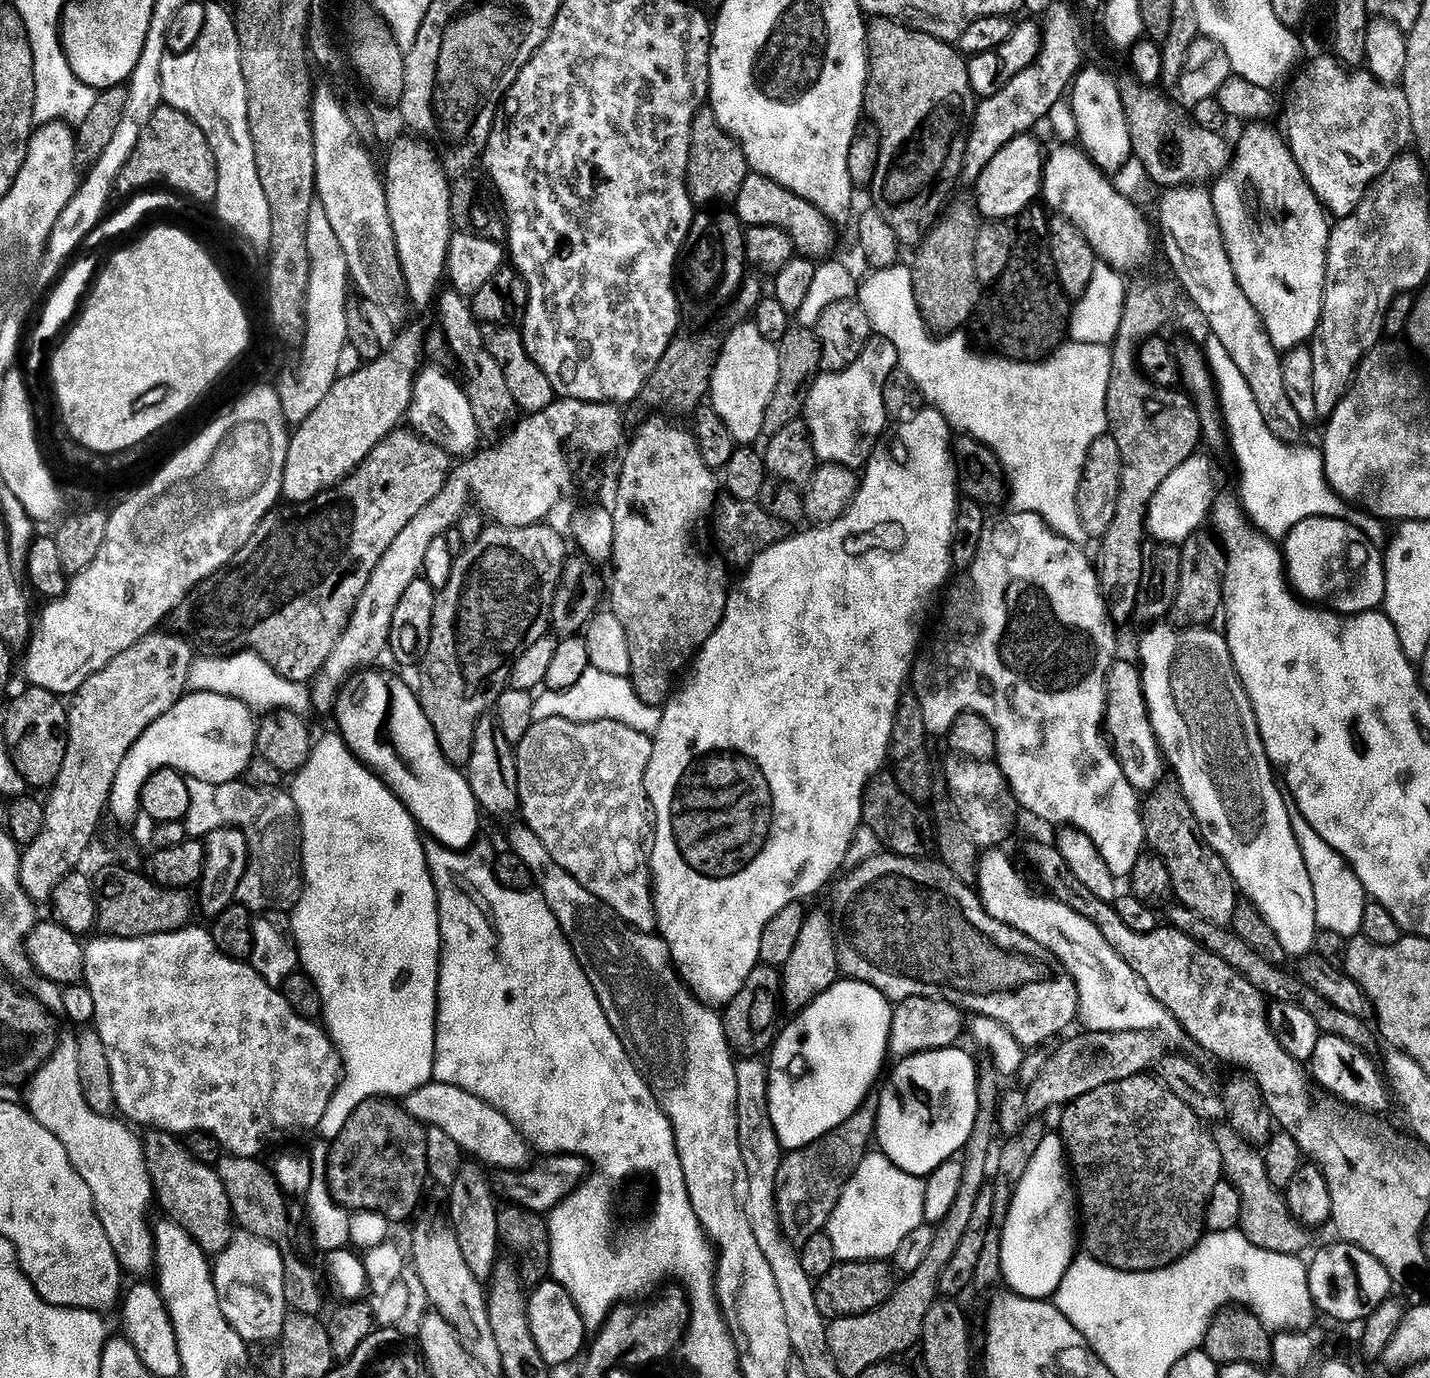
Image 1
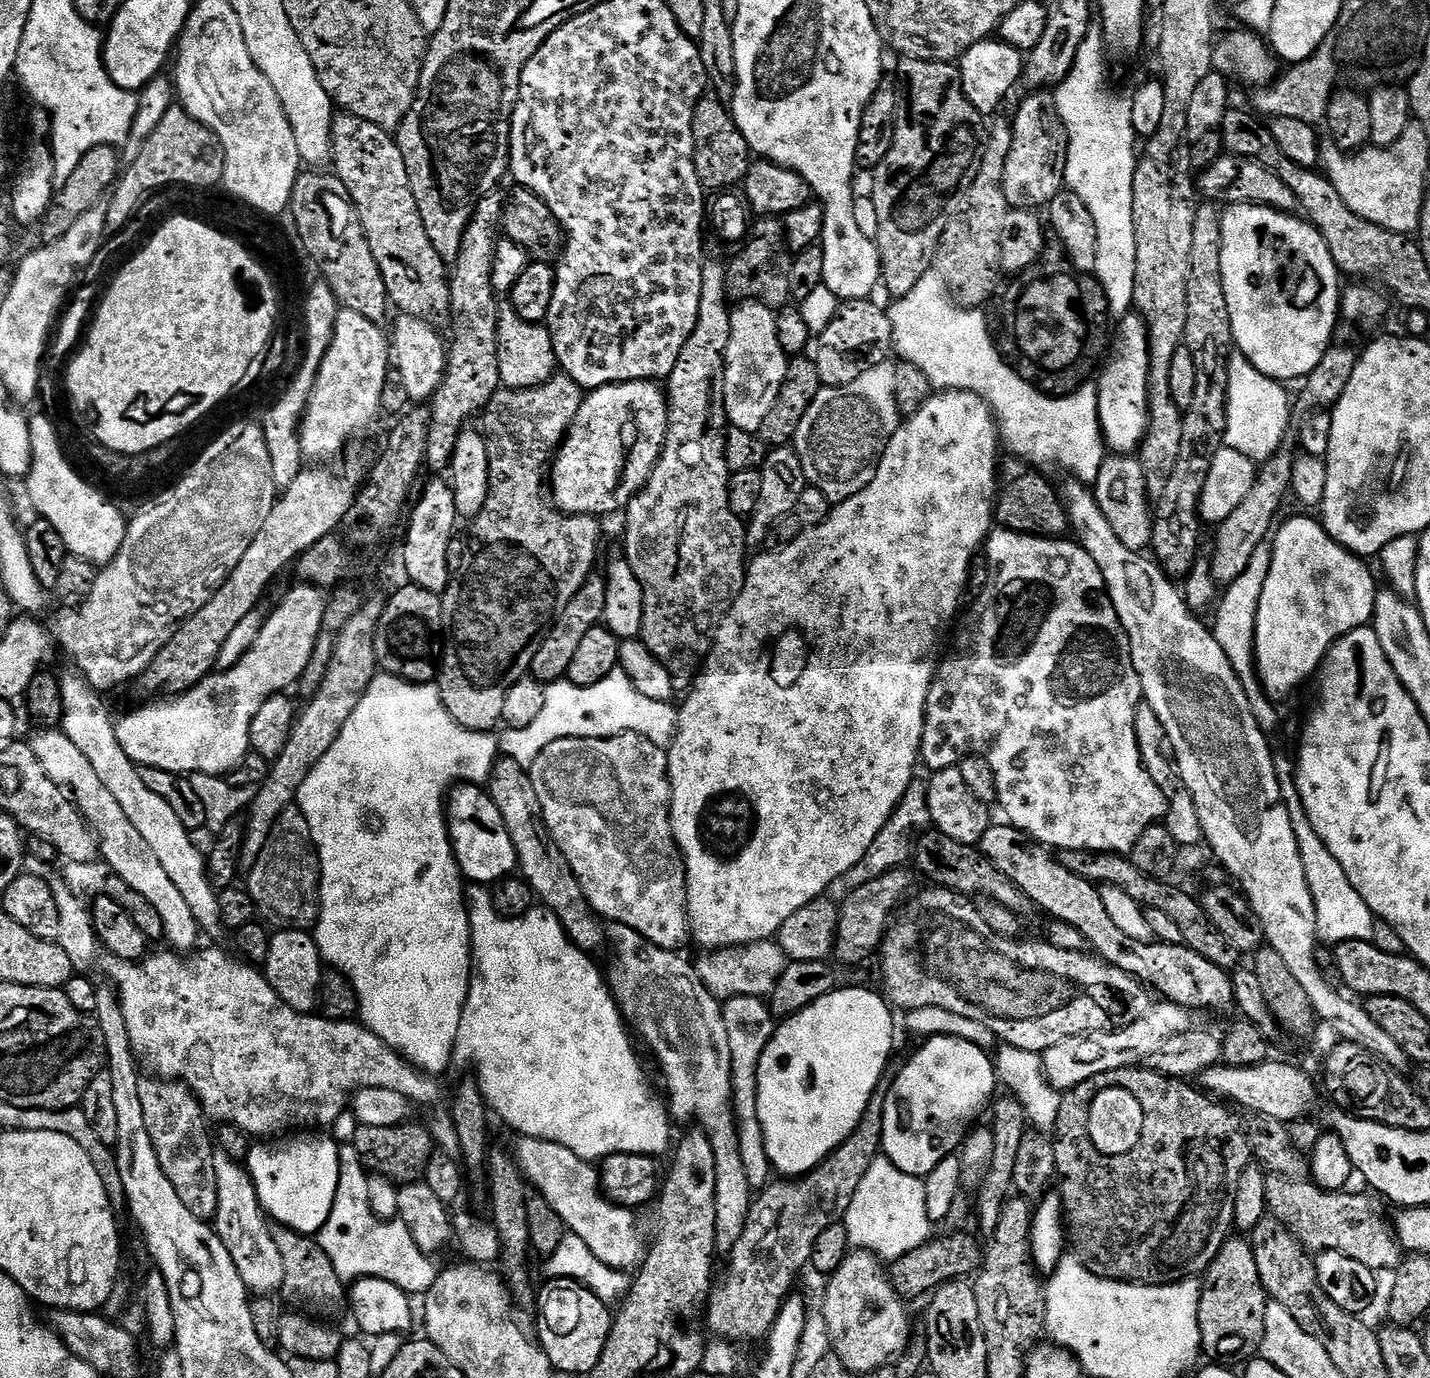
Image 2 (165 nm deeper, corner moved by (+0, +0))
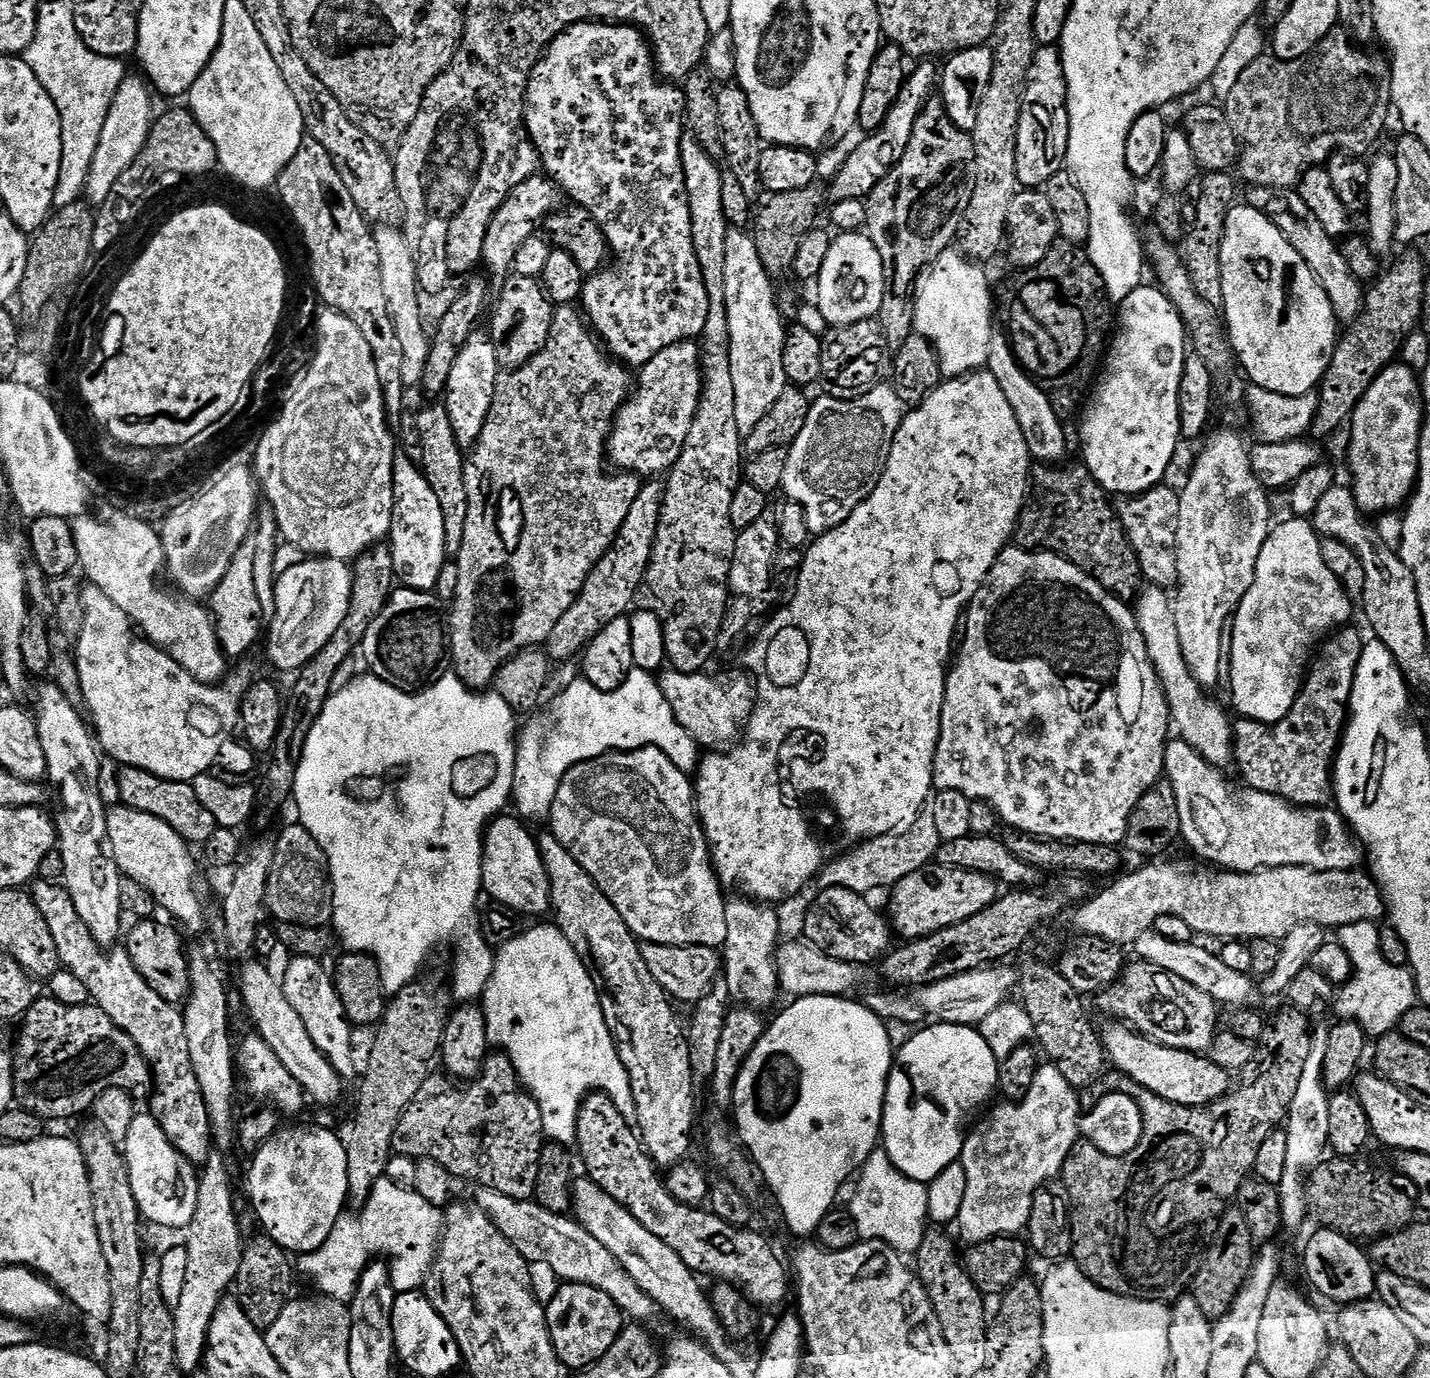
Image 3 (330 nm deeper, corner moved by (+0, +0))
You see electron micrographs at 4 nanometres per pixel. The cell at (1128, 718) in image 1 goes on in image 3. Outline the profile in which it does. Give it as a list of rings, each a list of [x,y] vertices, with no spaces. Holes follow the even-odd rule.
[[[1179,738],[1169,739],[1164,746],[1164,776],[1167,784],[1174,790],[1174,798],[1178,801],[1178,822],[1180,823],[1180,840],[1183,843],[1188,843],[1198,855],[1201,856],[1201,861],[1209,862],[1217,869],[1227,870],[1230,872],[1256,872],[1259,868],[1281,868],[1282,866],[1306,866],[1314,870],[1346,870],[1347,872],[1359,869],[1361,867],[1360,859],[1363,861],[1366,856],[1365,849],[1362,847],[1360,841],[1354,835],[1349,823],[1340,815],[1339,811],[1333,810],[1328,806],[1321,806],[1318,808],[1306,808],[1291,804],[1288,800],[1283,800],[1280,796],[1275,796],[1269,792],[1261,790],[1254,790],[1248,792],[1244,796],[1244,801],[1240,801],[1238,797],[1232,793],[1232,788],[1228,785],[1228,780],[1223,771],[1215,768],[1214,765],[1206,762],[1204,758],[1196,750],[1194,746],[1190,746],[1190,742]]]

